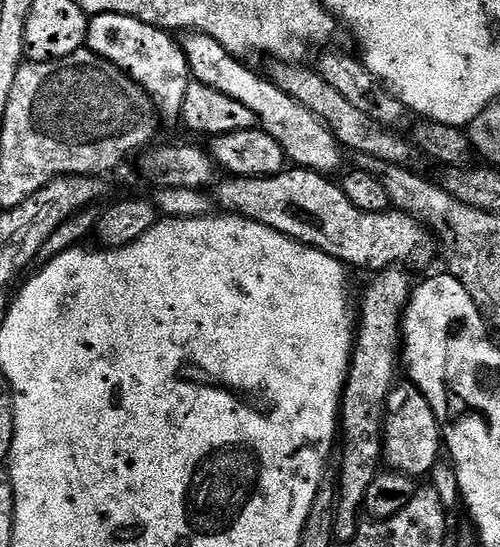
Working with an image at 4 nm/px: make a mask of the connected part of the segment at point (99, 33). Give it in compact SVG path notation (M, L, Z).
M102 12L93 15L88 22L88 38L86 48L95 57L106 59L121 72L143 88L145 95L152 100L152 108L160 111L160 116L168 124L181 123L184 115L184 100L190 87L189 63L185 53L171 40L169 33L163 28L155 28L142 22L136 16L123 16L117 12Z

